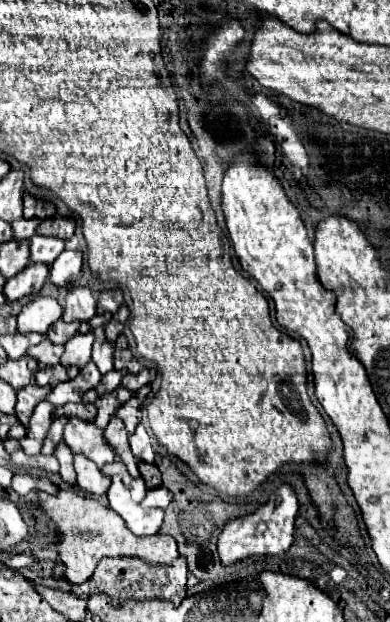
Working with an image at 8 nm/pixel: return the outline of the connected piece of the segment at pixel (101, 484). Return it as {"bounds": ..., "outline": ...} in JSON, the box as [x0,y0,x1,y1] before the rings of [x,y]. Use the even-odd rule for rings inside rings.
{"bounds":[74,453,110,497],"outline":[[[74,453],[74,469],[78,475],[78,487],[90,495],[104,497],[110,487],[110,477],[104,475],[94,461],[82,457],[80,453]]]}

